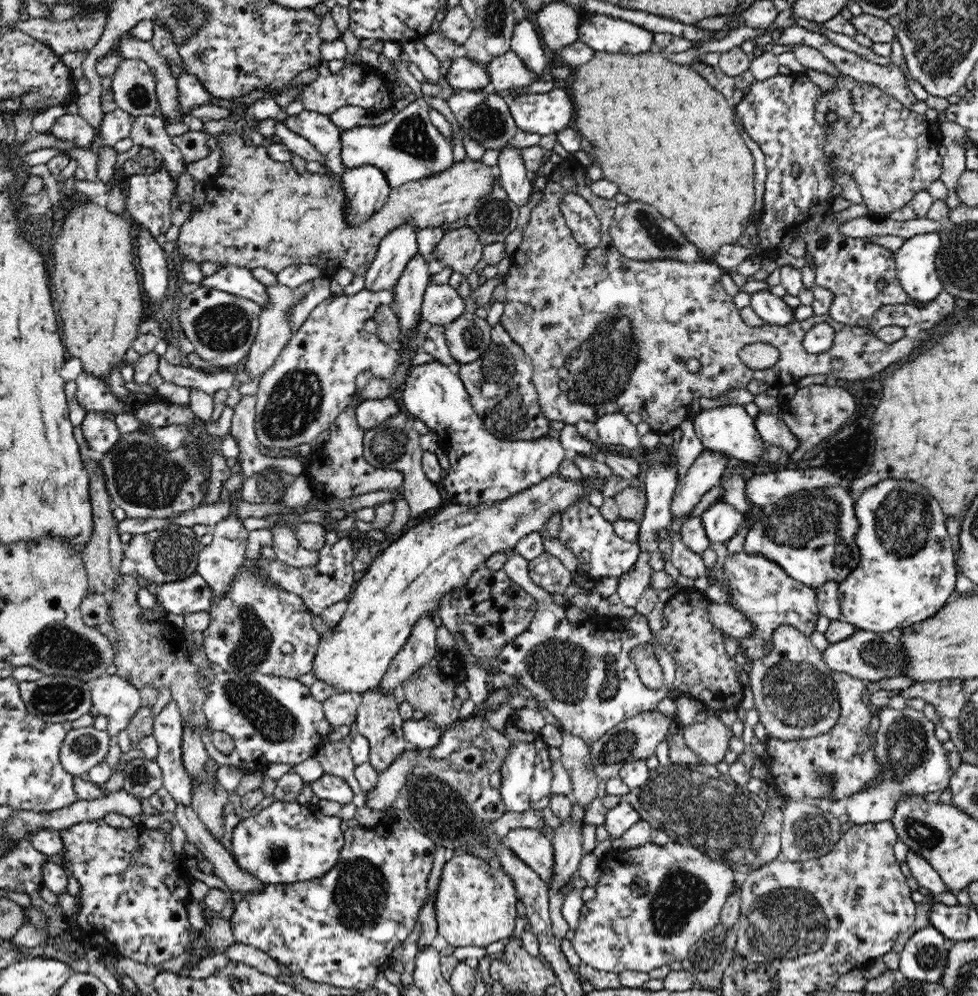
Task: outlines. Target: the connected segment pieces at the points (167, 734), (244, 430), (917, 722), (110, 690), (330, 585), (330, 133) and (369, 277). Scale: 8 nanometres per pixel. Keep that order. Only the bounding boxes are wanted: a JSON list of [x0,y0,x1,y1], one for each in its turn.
[[153,699,192,805],[229,394,305,483],[847,706,953,825],[91,675,142,774],[249,534,355,617],[282,110,345,175],[362,222,418,290]]

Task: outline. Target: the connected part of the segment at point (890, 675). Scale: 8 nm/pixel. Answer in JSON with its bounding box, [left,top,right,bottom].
[821,628,908,684]

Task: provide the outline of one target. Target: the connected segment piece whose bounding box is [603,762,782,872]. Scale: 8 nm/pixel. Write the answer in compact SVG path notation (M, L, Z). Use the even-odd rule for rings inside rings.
M698 763L658 765L650 770L646 784L630 788L624 795L608 795L603 798L603 805L607 809L614 808L618 803L628 803L636 809L642 820L646 820L653 829L663 831L672 842L684 846L691 846L708 855L716 862L726 863L730 869L737 870L740 864L748 864L748 872L768 864L778 858L781 852L781 824L780 816L768 810L746 786L740 786L716 771L714 765L701 766Z

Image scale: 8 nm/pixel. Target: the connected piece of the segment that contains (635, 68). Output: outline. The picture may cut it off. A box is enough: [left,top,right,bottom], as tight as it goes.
[565,49,755,261]

